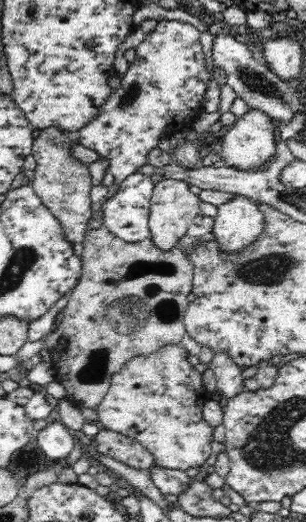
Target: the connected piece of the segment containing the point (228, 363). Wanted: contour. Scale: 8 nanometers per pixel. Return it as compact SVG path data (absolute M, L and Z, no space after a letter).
M216 352L213 355L209 368L215 373L216 389L227 401L237 393L246 391L243 387L242 367L240 367L230 354Z

